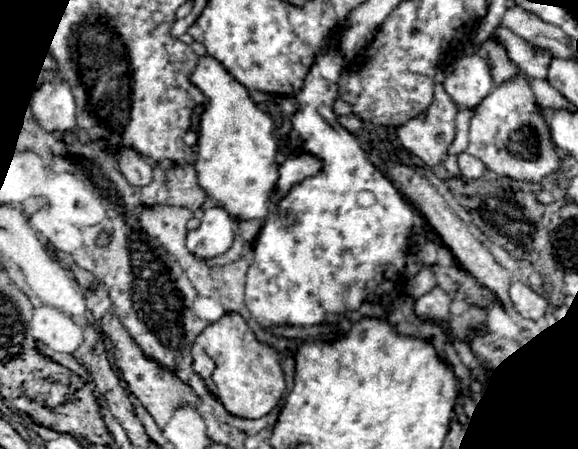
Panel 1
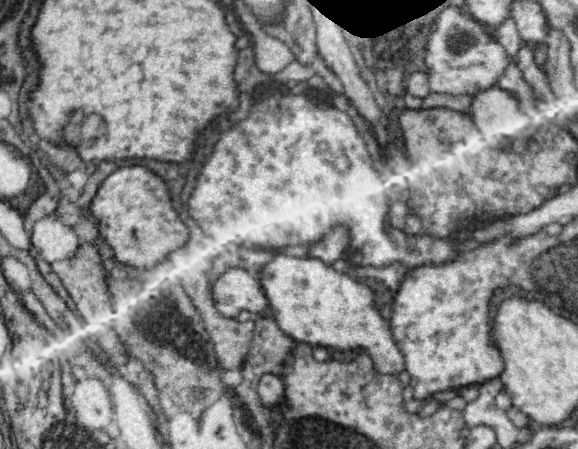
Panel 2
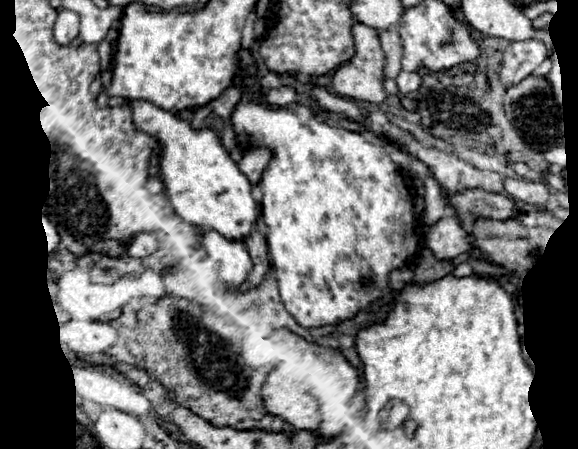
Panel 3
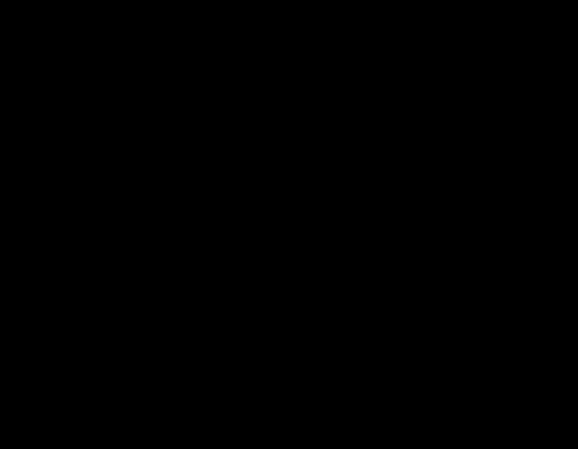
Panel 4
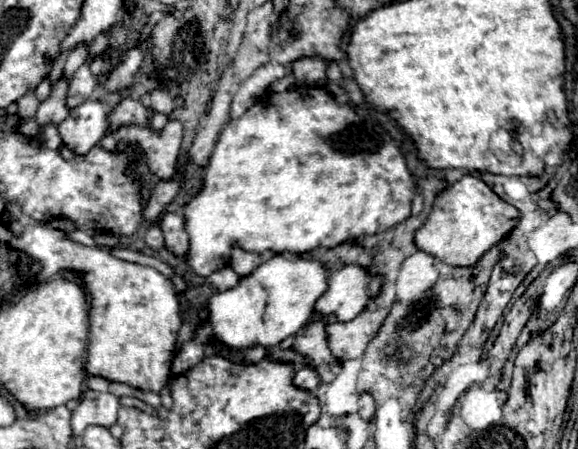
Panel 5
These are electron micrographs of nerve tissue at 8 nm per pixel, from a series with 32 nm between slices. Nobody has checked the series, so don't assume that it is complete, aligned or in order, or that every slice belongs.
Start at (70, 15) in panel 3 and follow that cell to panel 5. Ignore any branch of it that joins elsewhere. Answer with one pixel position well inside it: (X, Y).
(97, 439)

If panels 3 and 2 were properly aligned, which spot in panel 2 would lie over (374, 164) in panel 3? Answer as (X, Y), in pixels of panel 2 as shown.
(335, 127)

